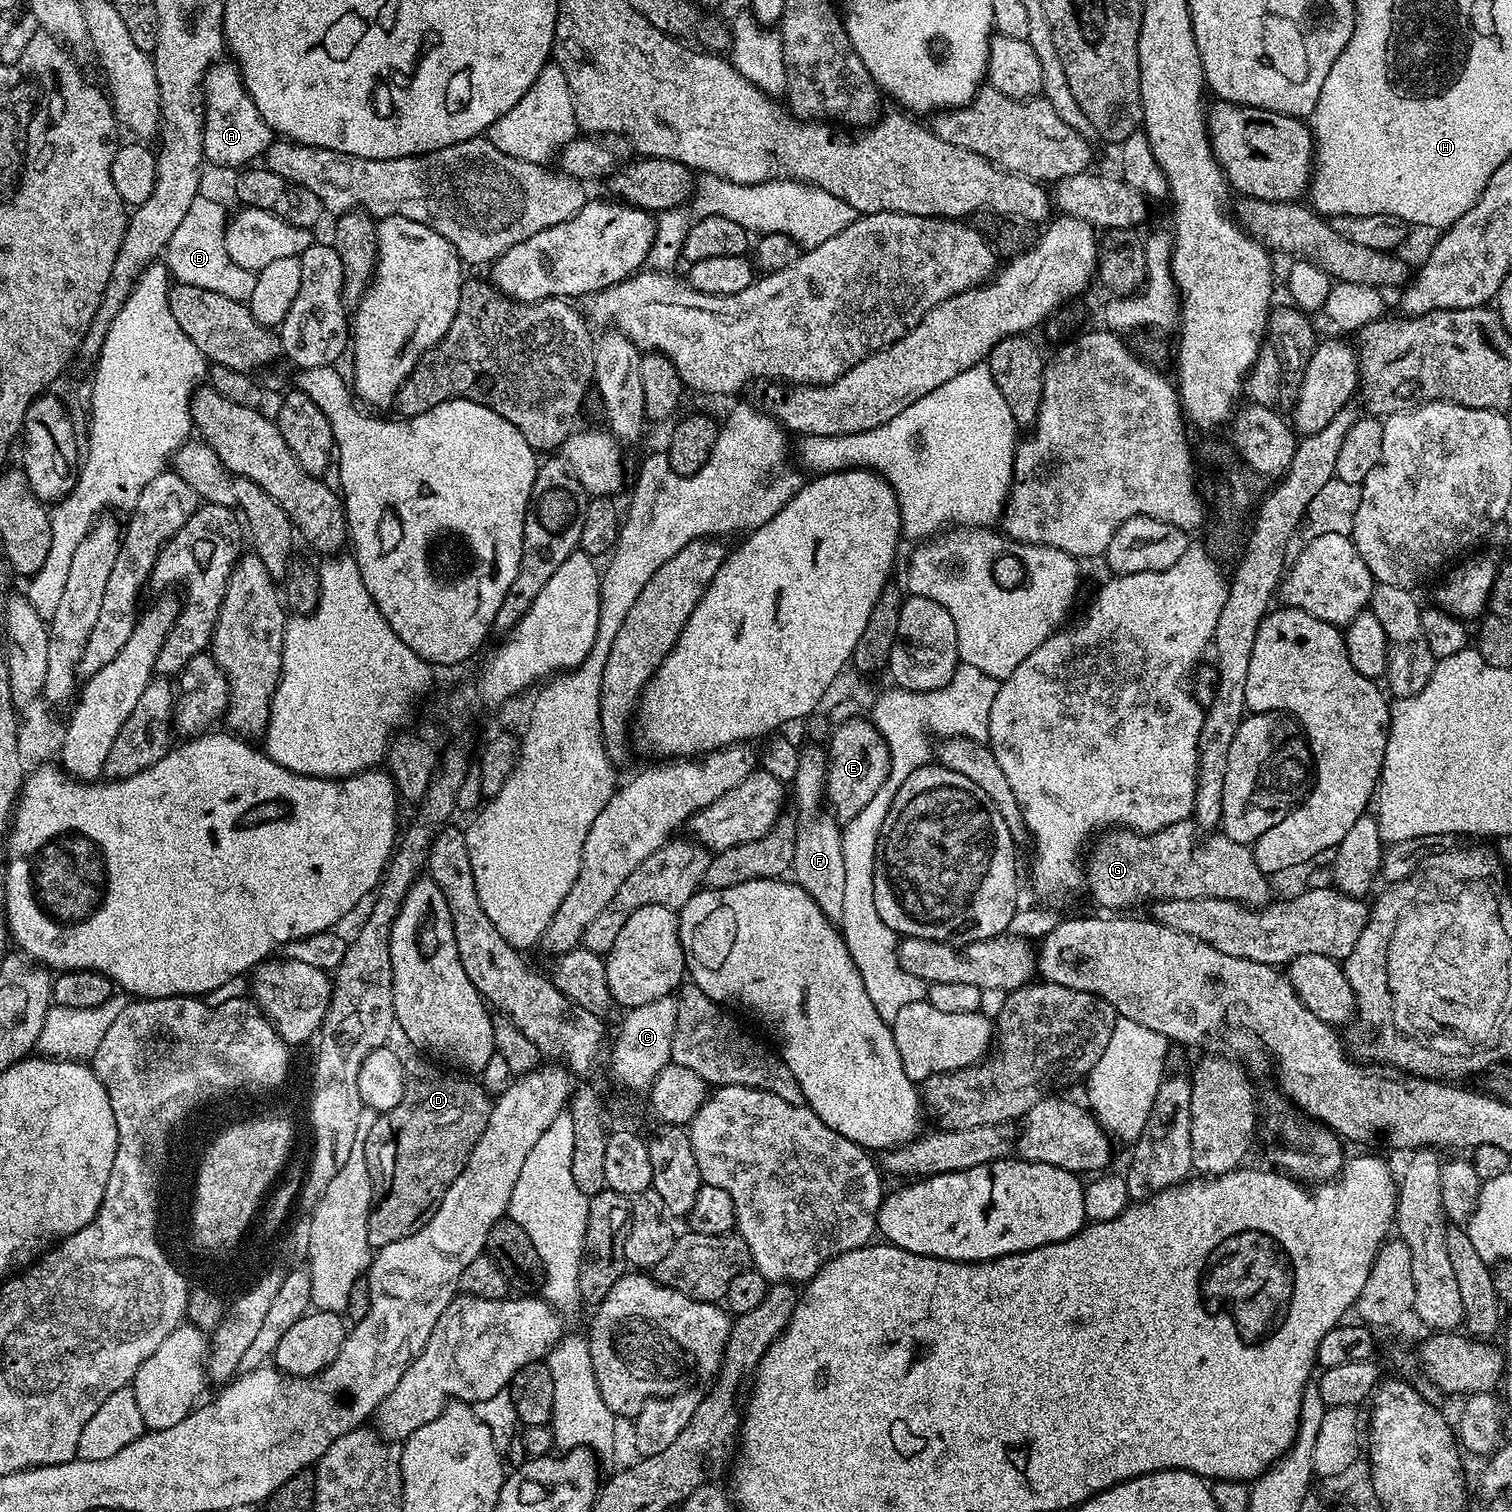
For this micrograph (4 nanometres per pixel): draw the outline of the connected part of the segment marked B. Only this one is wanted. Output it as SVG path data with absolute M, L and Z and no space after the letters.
M200 195L194 198L190 205L190 210L186 213L186 218L178 225L178 230L174 230L173 237L170 238L166 247L166 263L168 271L173 281L190 286L201 287L202 290L216 291L218 294L225 295L226 298L238 301L247 301L250 294L254 294L255 275L251 271L244 269L238 264L234 264L227 254L226 242L224 241L225 228L229 223L229 213L225 205Z

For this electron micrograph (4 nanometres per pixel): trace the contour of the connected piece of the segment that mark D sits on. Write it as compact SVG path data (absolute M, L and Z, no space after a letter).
M412 1055L416 1056L404 1060L404 1097L386 1114L388 1137L376 1152L374 1184L378 1189L378 1199L368 1214L368 1245L373 1250L410 1238L410 1234L422 1230L422 1226L430 1222L442 1198L446 1198L446 1190L450 1190L454 1178L462 1174L474 1146L478 1146L478 1138L482 1138L482 1130L486 1130L486 1122L490 1122L492 1113L493 1101L485 1092L483 1083L476 1081L475 1084L472 1081L475 1079L463 1075L451 1076L438 1065L423 1060L428 1059L423 1055Z

